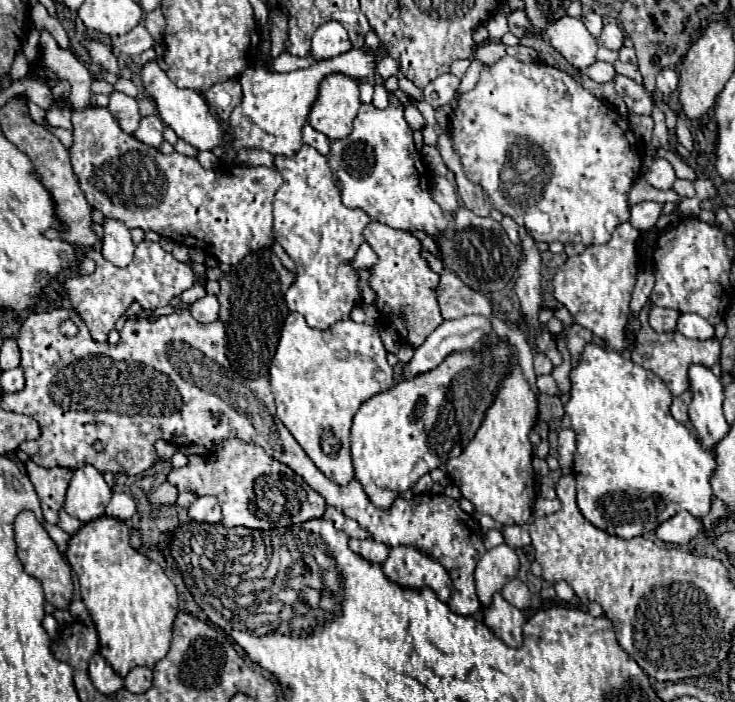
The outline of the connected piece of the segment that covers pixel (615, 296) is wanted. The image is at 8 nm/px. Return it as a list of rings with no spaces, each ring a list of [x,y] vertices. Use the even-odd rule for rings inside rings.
[[[629,222],[619,226],[613,238],[603,246],[589,246],[583,254],[571,256],[555,274],[555,298],[573,314],[573,320],[603,340],[603,348],[623,354],[635,348],[635,336],[641,328],[629,310],[631,292],[637,282],[635,242],[640,235]],[[625,330],[631,330],[625,336]]]

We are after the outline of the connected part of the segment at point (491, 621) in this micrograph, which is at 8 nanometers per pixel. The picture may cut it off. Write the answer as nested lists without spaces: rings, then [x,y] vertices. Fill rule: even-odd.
[[[499,592],[493,594],[493,600],[489,606],[483,608],[483,622],[493,630],[497,638],[501,638],[507,646],[517,648],[523,644],[523,632],[521,626],[525,622],[525,616],[519,608],[511,606]]]

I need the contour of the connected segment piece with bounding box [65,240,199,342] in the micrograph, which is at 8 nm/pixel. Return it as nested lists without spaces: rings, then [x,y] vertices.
[[[143,240],[135,246],[135,258],[129,266],[117,268],[111,262],[107,262],[99,250],[87,248],[83,250],[87,258],[93,258],[97,264],[97,270],[91,276],[71,276],[65,280],[65,290],[69,296],[69,302],[73,308],[83,316],[87,322],[91,336],[97,342],[105,342],[109,330],[115,326],[115,322],[125,314],[129,304],[133,300],[139,300],[145,310],[167,306],[171,298],[179,296],[183,290],[191,288],[199,282],[195,270],[187,262],[175,260],[169,252],[165,252],[157,242]]]

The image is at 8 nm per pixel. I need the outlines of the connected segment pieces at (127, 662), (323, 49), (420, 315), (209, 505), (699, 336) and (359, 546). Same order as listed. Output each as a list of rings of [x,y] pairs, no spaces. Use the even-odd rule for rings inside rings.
[[[101,516],[75,532],[65,552],[79,576],[83,602],[99,634],[99,652],[117,676],[125,678],[135,666],[155,668],[171,644],[171,628],[177,616],[177,590],[163,568],[139,554],[129,544],[125,522]]]
[[[325,22],[319,26],[311,38],[311,56],[317,60],[335,58],[349,52],[353,46],[349,42],[347,30],[339,22]]]
[[[369,222],[363,236],[377,254],[377,262],[369,268],[369,288],[375,292],[375,306],[381,312],[383,322],[399,334],[400,341],[416,349],[427,338],[427,332],[433,332],[443,322],[437,304],[439,274],[431,270],[429,262],[423,258],[421,240],[411,232]]]
[[[199,496],[189,506],[189,518],[197,522],[221,522],[221,506],[215,496]]]
[[[681,314],[677,330],[691,340],[709,340],[715,336],[715,328],[697,314]]]
[[[365,538],[365,540],[349,540],[349,546],[353,552],[357,552],[359,556],[371,560],[371,562],[379,562],[383,564],[389,556],[389,546],[375,542],[373,538]]]

